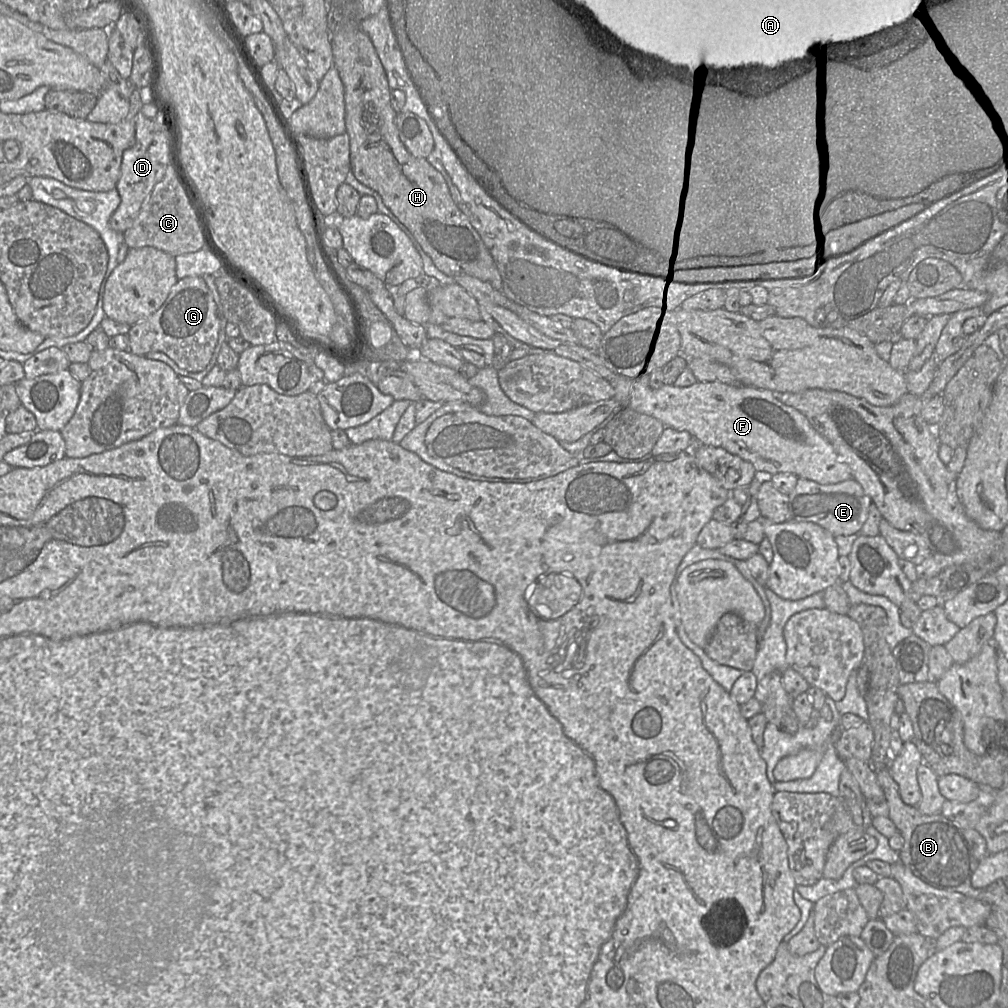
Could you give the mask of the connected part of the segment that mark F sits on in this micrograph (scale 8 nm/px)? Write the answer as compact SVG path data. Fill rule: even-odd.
M652 374L635 377L613 375L609 382L614 389L615 410L630 410L652 416L677 431L687 431L700 444L721 447L750 462L762 476L793 473L799 478L819 484L836 484L852 479L850 467L843 462L832 444L818 433L804 414L781 402L769 389L747 385L728 385L721 382L698 382L690 387L667 385Z

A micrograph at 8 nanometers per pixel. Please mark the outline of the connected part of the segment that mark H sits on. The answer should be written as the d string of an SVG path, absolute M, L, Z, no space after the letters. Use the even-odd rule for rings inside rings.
M345 1L338 8L342 15L331 28L333 65L344 86L345 125L349 136L350 170L355 178L376 191L384 204L412 232L434 265L448 276L468 275L488 282L502 290L502 280L492 255L468 217L454 203L449 187L440 172L427 159L413 156L400 140L395 118L397 113L390 103L390 88L385 70L371 42L353 16L353 3Z

